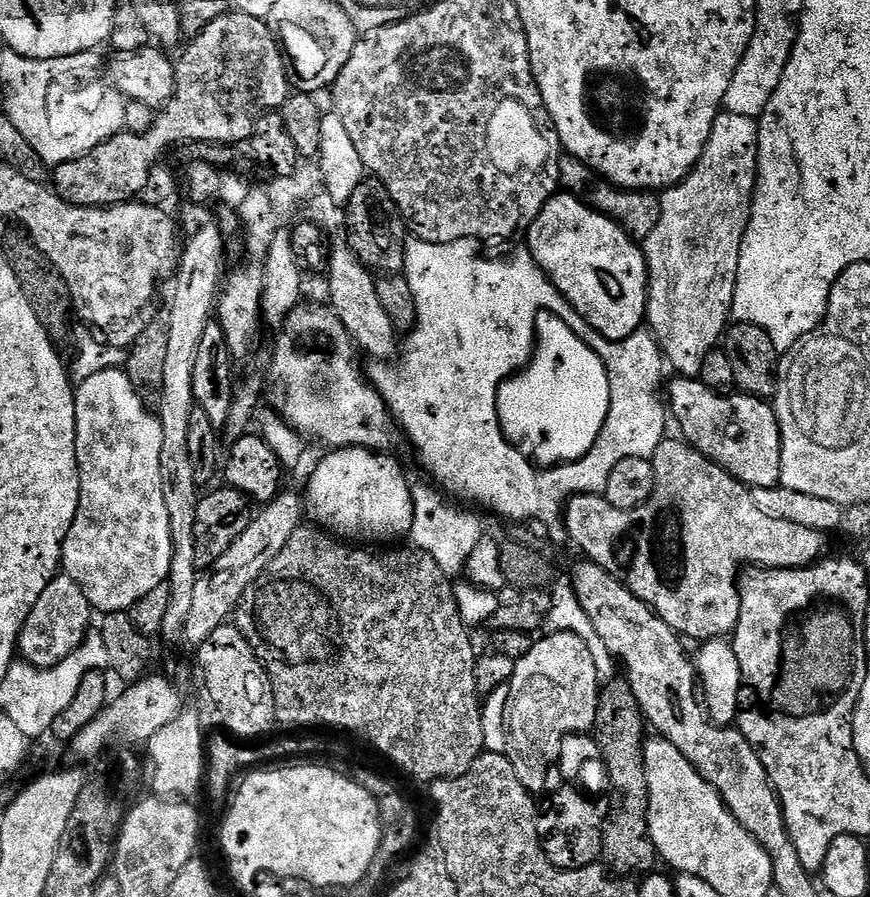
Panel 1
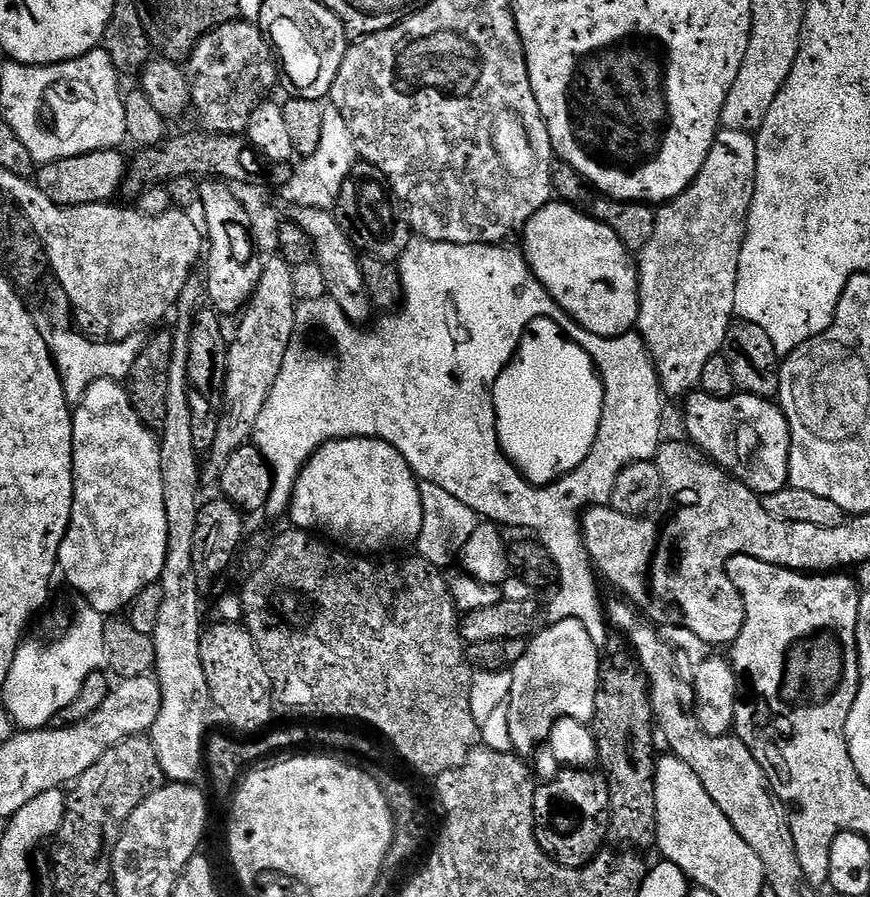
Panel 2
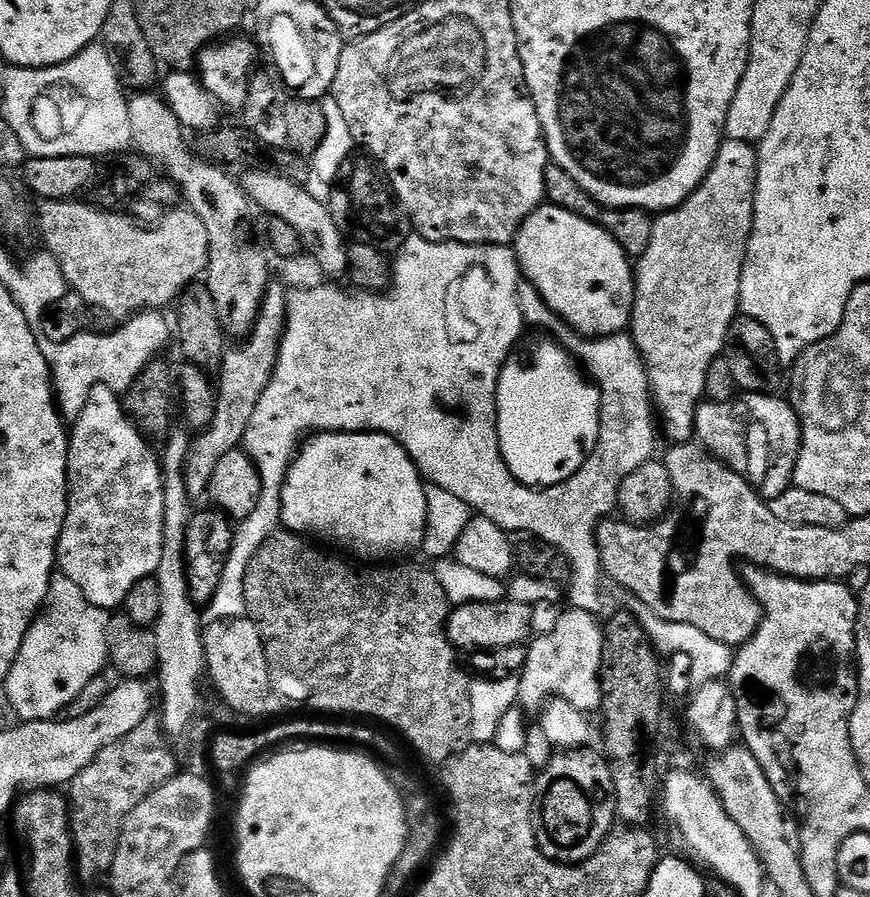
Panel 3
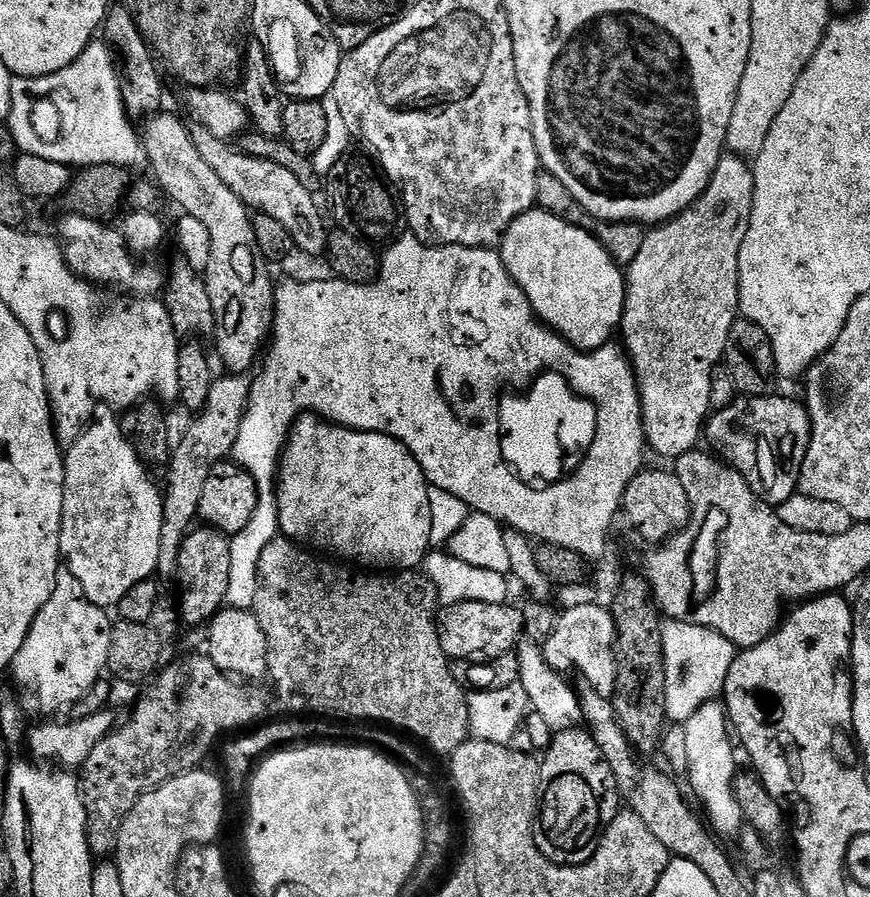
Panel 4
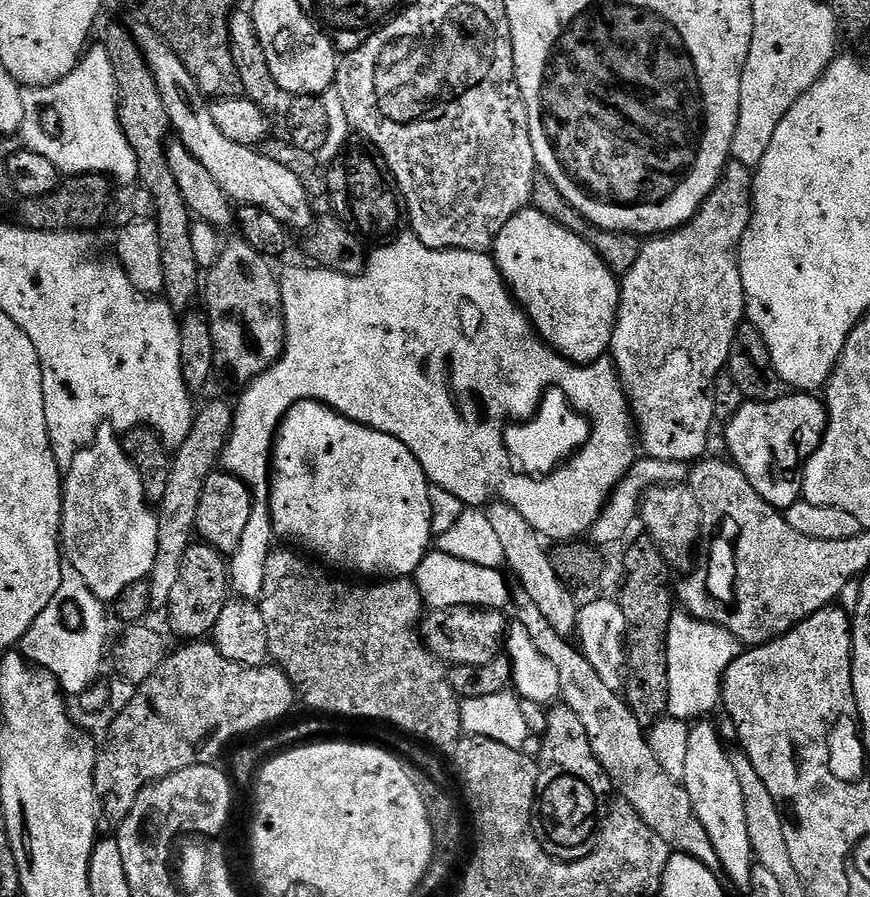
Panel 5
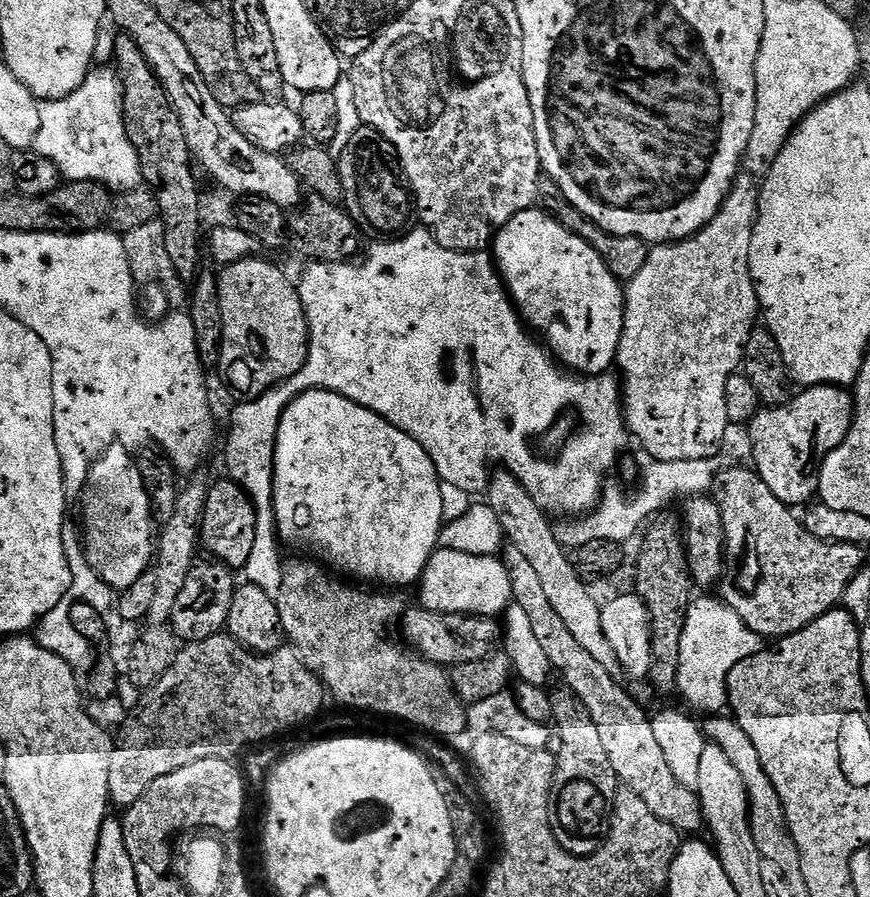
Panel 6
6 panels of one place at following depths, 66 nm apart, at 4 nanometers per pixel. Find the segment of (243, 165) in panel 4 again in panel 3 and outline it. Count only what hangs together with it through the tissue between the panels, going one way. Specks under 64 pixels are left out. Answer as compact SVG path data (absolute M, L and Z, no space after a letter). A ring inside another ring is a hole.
M259 168L247 169L241 179L240 185L247 194L249 201L262 208L269 217L282 218L284 222L290 223L297 231L300 238L301 247L321 264L326 278L343 279L348 273L348 252L346 249L346 240L340 227L334 222L333 214L329 211L327 203L321 199L318 200L304 186L292 181L287 176L271 170L258 170Z

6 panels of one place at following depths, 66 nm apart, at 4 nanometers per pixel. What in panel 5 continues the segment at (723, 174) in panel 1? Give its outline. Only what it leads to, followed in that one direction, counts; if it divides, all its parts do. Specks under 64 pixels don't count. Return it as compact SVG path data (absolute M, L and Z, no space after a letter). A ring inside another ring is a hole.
M729 163L694 219L675 232L649 239L641 247L634 270L622 277L610 359L624 385L639 443L656 460L696 462L707 453L704 451L716 416L712 387L716 375L725 371L734 334L746 320L738 253L740 240L752 220L753 175L753 169Z

